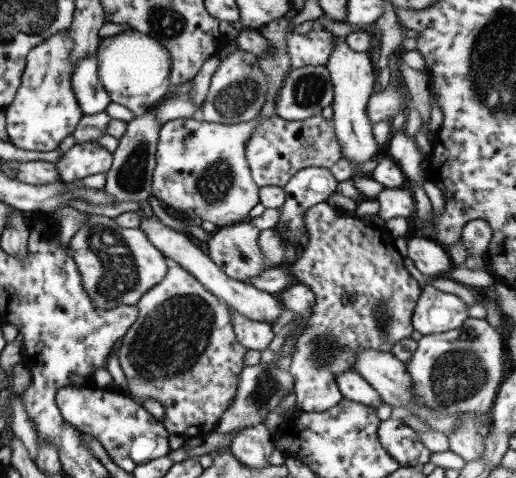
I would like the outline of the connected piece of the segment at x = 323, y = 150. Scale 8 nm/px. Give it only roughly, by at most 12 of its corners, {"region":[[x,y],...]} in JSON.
{"region":[[262,119],[246,158],[259,187],[342,158],[331,119]]}

